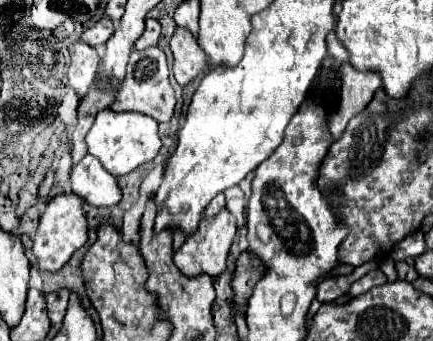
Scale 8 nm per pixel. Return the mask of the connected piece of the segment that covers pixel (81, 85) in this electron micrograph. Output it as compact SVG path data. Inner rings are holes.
M75 42L69 46L71 54L71 68L69 68L69 86L79 94L85 96L87 90L93 86L97 78L99 54L93 46L85 42Z

